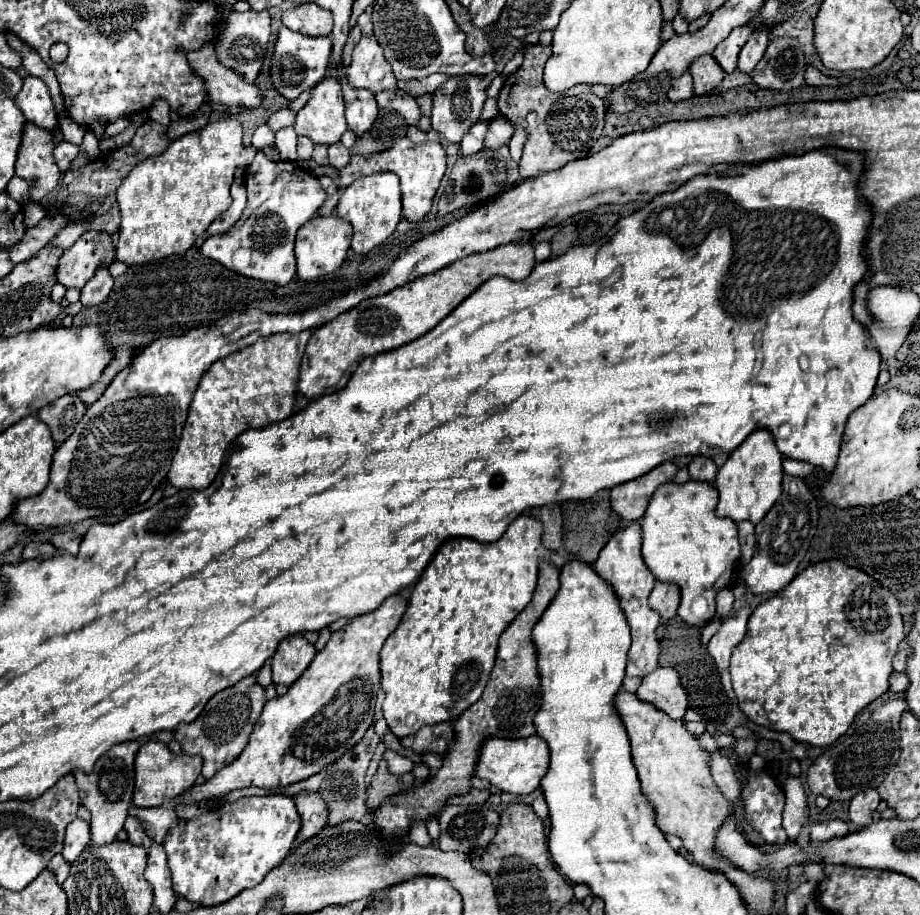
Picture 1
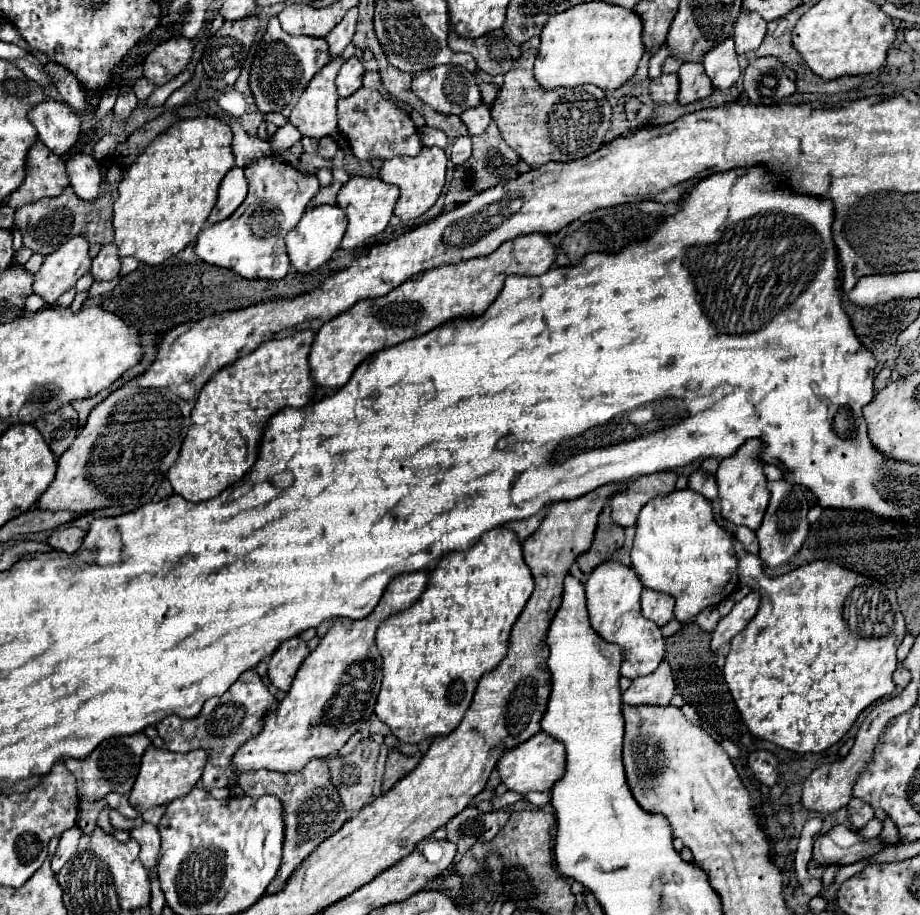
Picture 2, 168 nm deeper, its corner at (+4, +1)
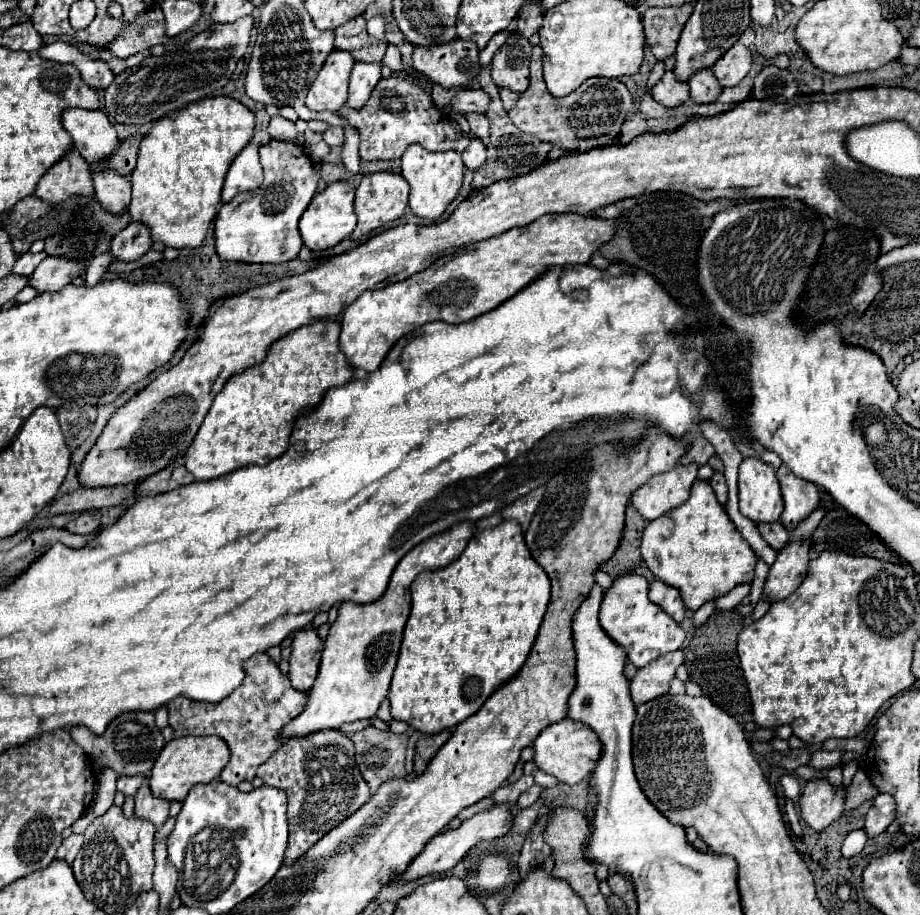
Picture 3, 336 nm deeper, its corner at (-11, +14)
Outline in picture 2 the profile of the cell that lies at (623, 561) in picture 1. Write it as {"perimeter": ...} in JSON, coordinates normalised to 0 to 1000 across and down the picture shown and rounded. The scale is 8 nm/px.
{"perimeter":[[[661,613],[648,620],[637,637],[637,657],[641,670],[643,687],[663,703],[670,703],[676,714],[674,736],[683,742],[707,738],[722,718],[722,696],[711,679],[704,679],[696,670],[696,648],[698,637],[691,626],[678,620],[674,613]]]}

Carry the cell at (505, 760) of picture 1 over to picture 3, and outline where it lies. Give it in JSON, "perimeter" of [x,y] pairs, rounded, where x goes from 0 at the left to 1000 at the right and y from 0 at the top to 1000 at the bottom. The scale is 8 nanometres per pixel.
{"perimeter":[[[612,785],[610,789],[599,791],[595,798],[590,798],[584,809],[579,811],[579,833],[586,842],[592,846],[603,848],[608,855],[614,857],[627,857],[629,852],[638,850],[642,846],[642,839],[647,839],[647,831],[651,831],[653,813],[645,798],[640,798],[632,789],[623,789],[618,785]]]}

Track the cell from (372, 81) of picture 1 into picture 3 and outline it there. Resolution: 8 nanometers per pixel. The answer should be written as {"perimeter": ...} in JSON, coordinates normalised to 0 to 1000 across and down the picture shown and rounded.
{"perimeter":[[[388,68],[382,77],[382,90],[379,90],[379,109],[377,116],[392,118],[399,107],[403,105],[403,98],[414,87],[414,72],[412,70],[399,70]]]}

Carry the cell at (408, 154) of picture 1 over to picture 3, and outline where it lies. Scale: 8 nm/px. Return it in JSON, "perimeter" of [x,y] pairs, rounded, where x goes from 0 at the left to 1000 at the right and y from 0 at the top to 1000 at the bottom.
{"perimeter":[[[447,157],[442,166],[436,173],[436,190],[442,195],[447,203],[445,214],[445,227],[455,238],[475,240],[488,221],[499,212],[499,205],[503,201],[503,175],[499,166],[486,164],[486,166],[464,166],[458,157]]]}

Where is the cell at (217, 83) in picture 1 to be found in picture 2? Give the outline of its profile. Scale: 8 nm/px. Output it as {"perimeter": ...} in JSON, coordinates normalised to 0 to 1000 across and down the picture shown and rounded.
{"perimeter":[[[191,38],[178,47],[174,47],[159,64],[157,64],[157,82],[170,93],[178,93],[189,86],[209,64],[211,51],[198,38]]]}

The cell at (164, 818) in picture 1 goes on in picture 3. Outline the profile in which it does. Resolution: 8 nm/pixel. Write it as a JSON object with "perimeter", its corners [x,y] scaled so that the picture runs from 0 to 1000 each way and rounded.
{"perimeter":[[[132,848],[127,852],[127,863],[134,866],[136,870],[147,870],[158,852],[160,852],[160,848]]]}

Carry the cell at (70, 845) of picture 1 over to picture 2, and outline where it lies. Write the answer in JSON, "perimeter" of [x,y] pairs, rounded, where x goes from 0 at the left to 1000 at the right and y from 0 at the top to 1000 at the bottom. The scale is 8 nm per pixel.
{"perimeter":[[[78,904],[78,906],[74,906],[74,908],[67,910],[63,928],[61,928],[59,937],[57,937],[57,952],[59,954],[63,954],[67,950],[67,945],[78,937],[78,932],[85,926],[87,915],[89,915],[89,906],[87,904]]]}

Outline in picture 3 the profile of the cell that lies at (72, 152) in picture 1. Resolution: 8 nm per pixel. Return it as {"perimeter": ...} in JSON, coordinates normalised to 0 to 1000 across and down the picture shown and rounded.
{"perimeter":[[[114,184],[101,190],[103,214],[118,232],[134,232],[142,221],[142,201],[123,184]]]}

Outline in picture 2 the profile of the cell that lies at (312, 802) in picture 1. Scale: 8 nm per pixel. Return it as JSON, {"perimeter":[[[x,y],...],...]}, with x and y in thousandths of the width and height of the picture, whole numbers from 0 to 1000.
{"perimeter":[[[339,832],[326,845],[296,845],[291,840],[280,840],[274,845],[263,845],[259,849],[259,858],[265,862],[272,871],[285,871],[285,869],[298,869],[307,878],[307,891],[309,891],[309,930],[307,930],[307,945],[300,954],[300,958],[293,963],[289,976],[302,976],[313,958],[322,952],[322,948],[359,913],[363,913],[378,895],[376,884],[370,875],[370,869],[365,860],[359,854],[359,840],[357,832]]]}

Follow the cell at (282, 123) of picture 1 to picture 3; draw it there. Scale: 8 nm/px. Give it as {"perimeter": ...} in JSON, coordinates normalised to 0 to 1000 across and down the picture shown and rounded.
{"perimeter":[[[297,127],[295,133],[292,133],[290,144],[299,153],[316,153],[316,155],[323,155],[327,151],[327,146],[323,144],[321,136],[316,131],[310,131],[308,127]]]}

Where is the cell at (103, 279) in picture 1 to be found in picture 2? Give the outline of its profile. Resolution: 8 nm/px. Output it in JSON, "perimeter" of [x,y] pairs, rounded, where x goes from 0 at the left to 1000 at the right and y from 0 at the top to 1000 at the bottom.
{"perimeter":[[[126,266],[111,268],[107,281],[100,285],[100,303],[104,307],[117,307],[128,303],[130,298],[130,281],[126,277]]]}

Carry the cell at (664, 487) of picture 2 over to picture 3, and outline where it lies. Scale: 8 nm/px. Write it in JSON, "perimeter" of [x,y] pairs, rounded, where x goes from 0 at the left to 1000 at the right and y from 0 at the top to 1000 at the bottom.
{"perimeter":[[[736,507],[732,514],[710,520],[703,529],[690,536],[686,542],[686,551],[701,568],[712,568],[729,555],[747,549],[755,522],[758,507]]]}

